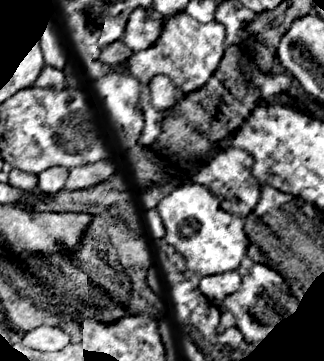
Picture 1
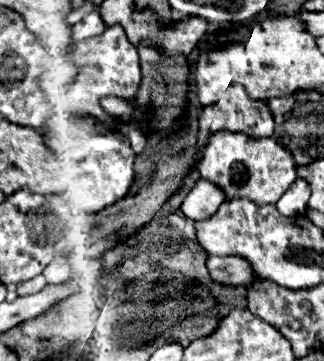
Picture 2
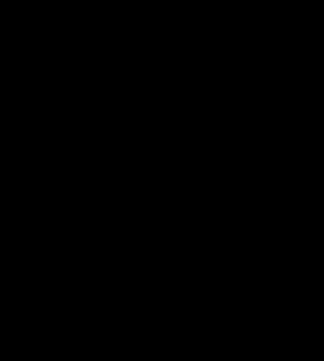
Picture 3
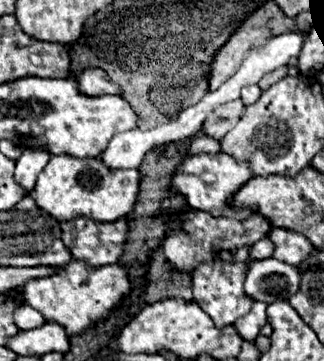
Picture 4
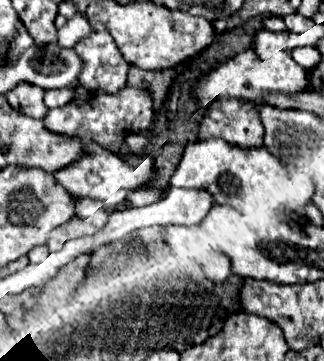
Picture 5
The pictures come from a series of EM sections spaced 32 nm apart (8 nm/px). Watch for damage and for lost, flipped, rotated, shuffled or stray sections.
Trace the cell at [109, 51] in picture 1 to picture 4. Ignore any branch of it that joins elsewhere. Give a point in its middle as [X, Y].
[261, 249]

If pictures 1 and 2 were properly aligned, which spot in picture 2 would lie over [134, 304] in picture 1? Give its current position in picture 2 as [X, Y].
[218, 302]

